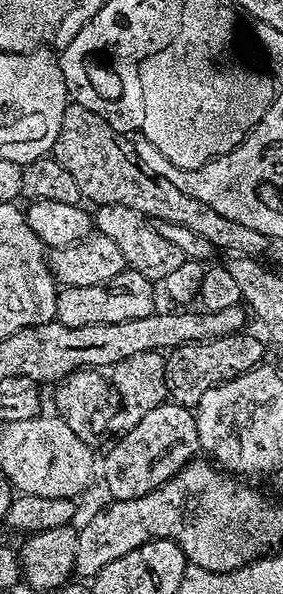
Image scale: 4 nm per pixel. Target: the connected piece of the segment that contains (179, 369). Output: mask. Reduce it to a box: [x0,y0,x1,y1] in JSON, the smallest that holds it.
[165,333,266,408]

